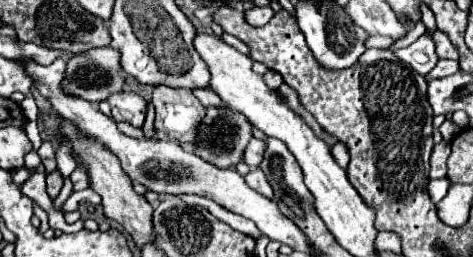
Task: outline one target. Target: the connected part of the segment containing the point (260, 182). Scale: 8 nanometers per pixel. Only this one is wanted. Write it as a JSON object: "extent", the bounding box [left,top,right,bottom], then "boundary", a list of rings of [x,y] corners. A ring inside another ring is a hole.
{"extent":[244,169,274,197],"boundary":[[[252,169],[244,179],[246,179],[246,183],[248,183],[254,191],[258,191],[258,193],[262,193],[262,195],[266,195],[266,197],[272,197],[272,195],[274,195],[270,183],[266,181],[266,177],[264,177],[264,173],[262,173],[260,169]]]}

